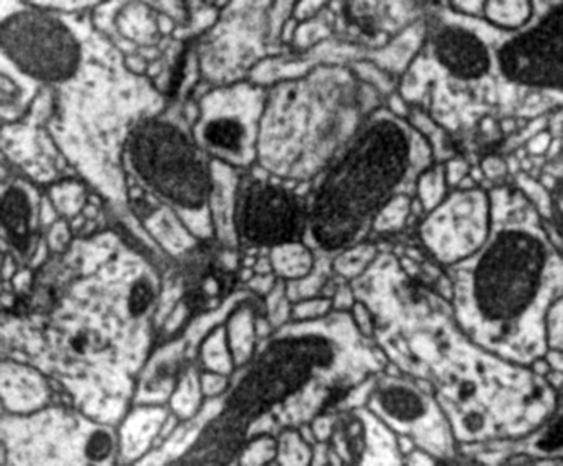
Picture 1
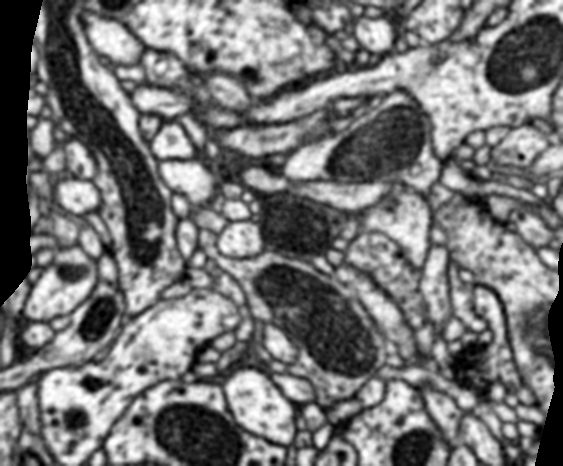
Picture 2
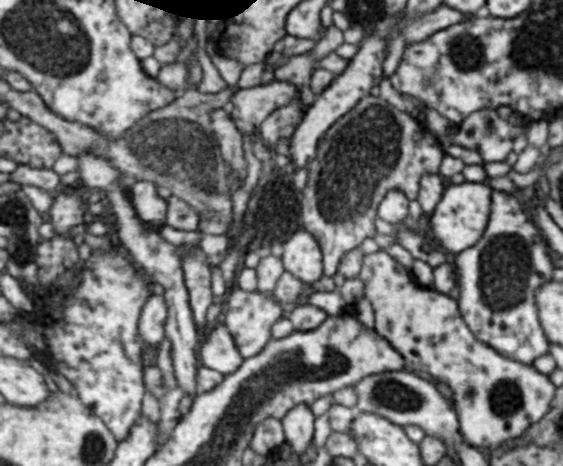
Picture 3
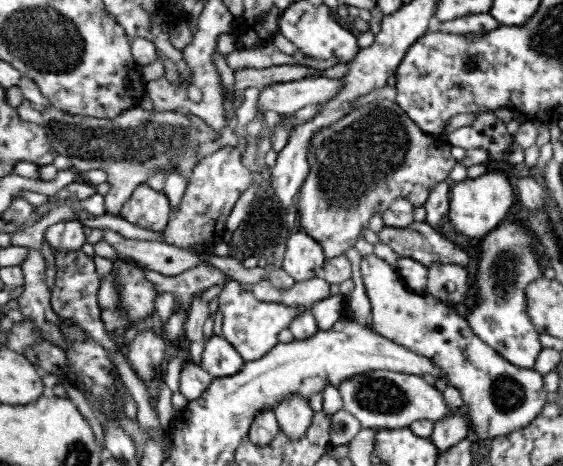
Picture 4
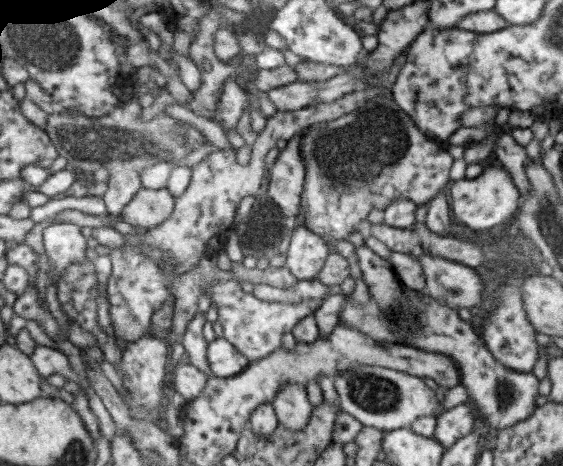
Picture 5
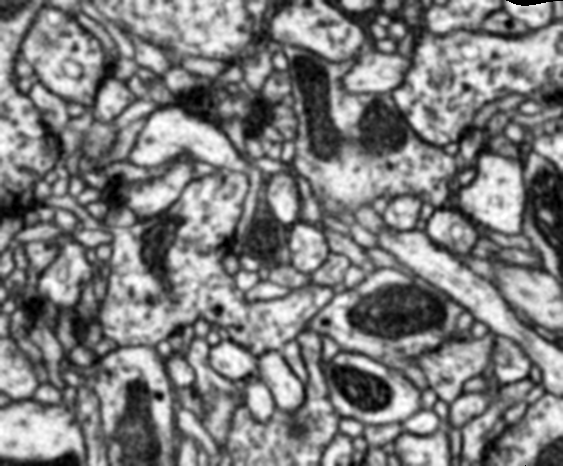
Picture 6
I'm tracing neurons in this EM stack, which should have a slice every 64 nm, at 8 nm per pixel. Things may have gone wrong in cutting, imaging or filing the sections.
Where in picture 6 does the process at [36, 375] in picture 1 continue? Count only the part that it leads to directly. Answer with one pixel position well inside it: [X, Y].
[1, 364]

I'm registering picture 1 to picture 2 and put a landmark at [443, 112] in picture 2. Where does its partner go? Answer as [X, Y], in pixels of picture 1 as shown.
[121, 111]

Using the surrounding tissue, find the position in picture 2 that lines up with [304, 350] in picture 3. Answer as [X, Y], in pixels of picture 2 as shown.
[156, 224]

